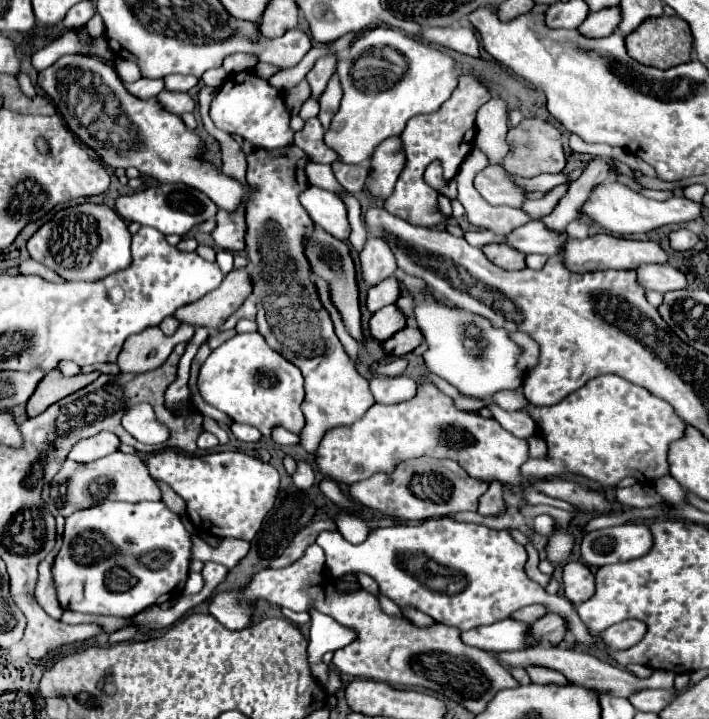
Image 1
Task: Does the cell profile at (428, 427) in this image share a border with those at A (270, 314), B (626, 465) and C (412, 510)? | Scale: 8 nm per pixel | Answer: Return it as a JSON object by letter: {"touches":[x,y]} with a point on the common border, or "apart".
{"A":{"touches":[342,425]},"B":{"touches":[519,469]},"C":{"touches":[426,457]}}

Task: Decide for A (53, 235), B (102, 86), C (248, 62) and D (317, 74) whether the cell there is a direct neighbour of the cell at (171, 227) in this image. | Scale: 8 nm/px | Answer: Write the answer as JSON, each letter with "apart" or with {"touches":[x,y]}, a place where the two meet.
{"A":{"touches":[120,216]},"B":{"touches":[193,188]},"C":"apart","D":"apart"}

